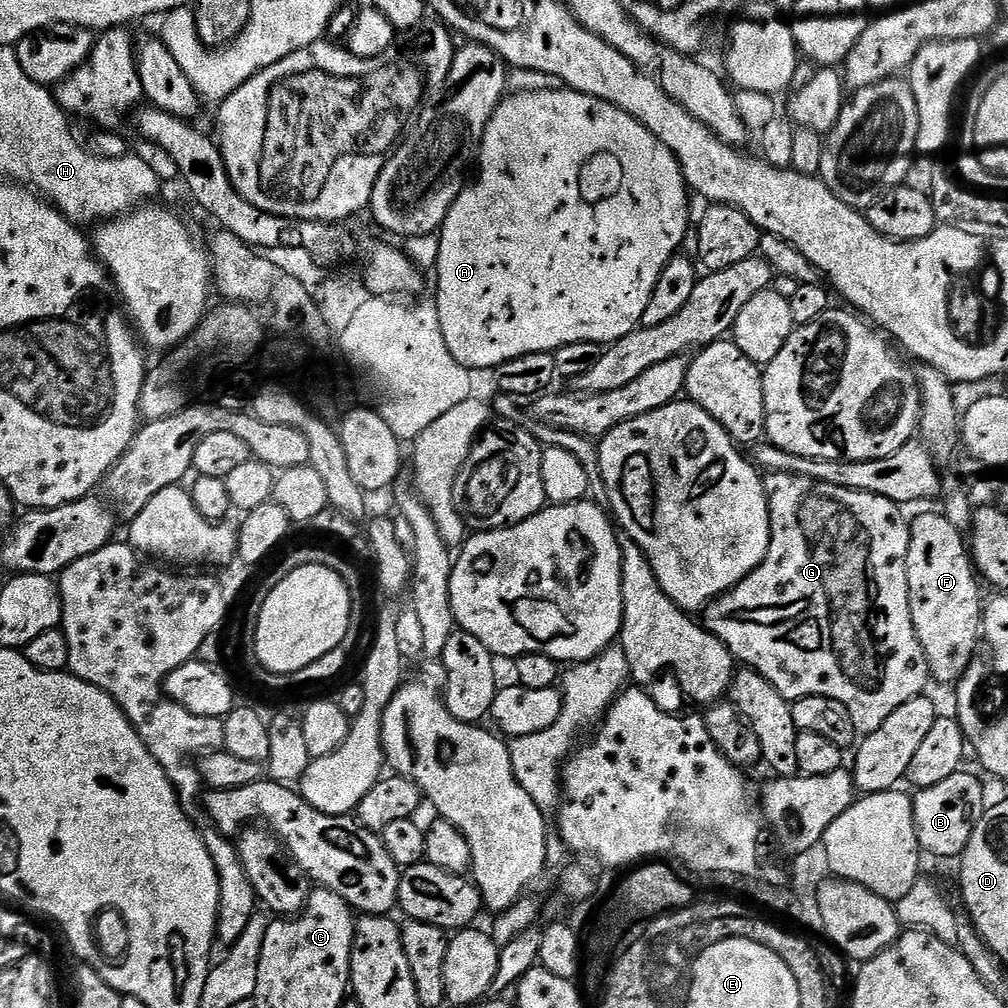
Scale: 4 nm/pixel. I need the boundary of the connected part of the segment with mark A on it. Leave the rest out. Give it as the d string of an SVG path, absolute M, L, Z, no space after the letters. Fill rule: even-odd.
M560 91L564 92L520 92L517 96L505 95L500 105L496 107L496 113L490 118L487 126L484 127L484 139L478 145L480 177L477 178L476 184L469 183L456 197L456 201L452 203L446 214L444 225L438 230L440 249L436 252L436 296L434 295L434 303L438 310L438 322L442 326L442 338L446 338L446 346L450 350L450 354L454 354L454 358L463 368L494 370L500 364L510 362L514 358L522 358L522 354L555 353L556 349L562 346L570 346L570 342L594 342L601 346L607 346L616 343L617 340L626 338L626 334L630 334L635 328L641 327L642 314L646 314L646 306L650 306L650 298L654 294L652 274L658 274L654 270L663 270L672 261L672 258L666 258L658 252L669 252L672 256L677 255L681 251L680 243L683 242L684 235L688 232L688 196L690 197L690 189L684 183L684 175L680 169L680 164L674 158L674 154L670 150L666 150L666 146L662 146L662 142L658 142L658 138L654 138L654 134L650 134L650 130L646 130L646 126L642 126L634 118L630 118L630 114L618 110L610 102L588 96L585 92Z

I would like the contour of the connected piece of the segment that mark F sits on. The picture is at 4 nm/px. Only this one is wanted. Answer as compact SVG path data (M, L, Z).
M939 511L924 512L910 524L910 550L908 551L908 597L910 614L918 642L928 659L928 670L933 681L955 685L974 662L976 643L982 640L982 599L977 573L970 555L969 545L962 537L961 529L955 528Z

